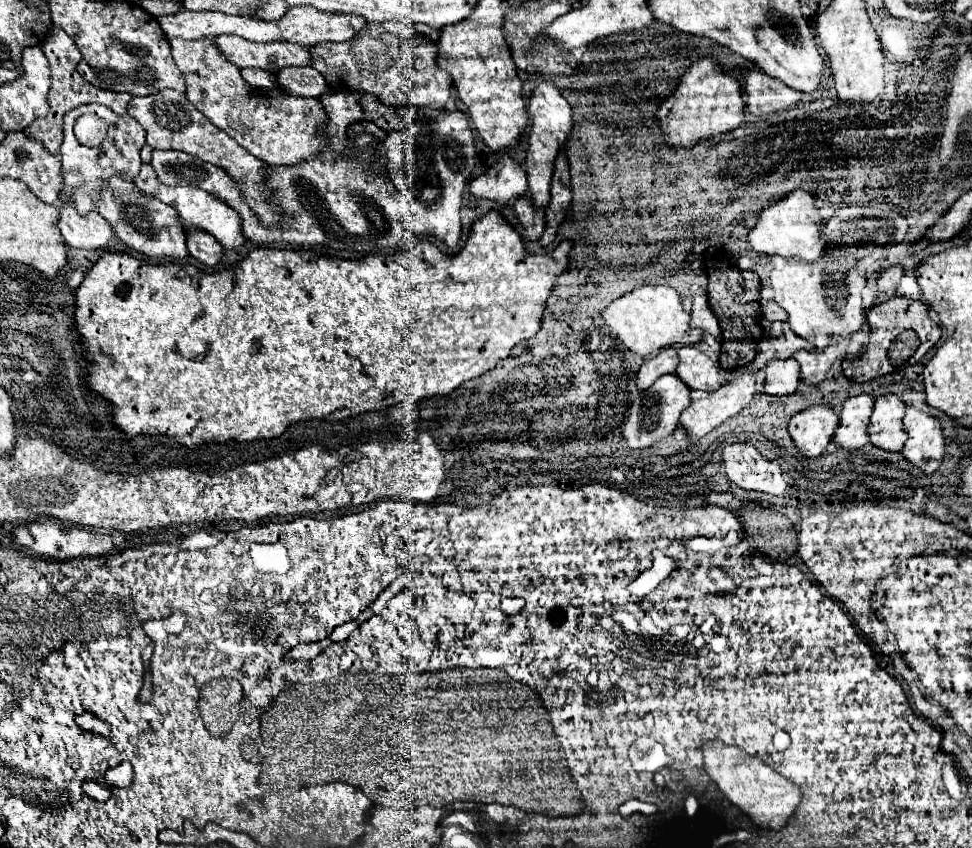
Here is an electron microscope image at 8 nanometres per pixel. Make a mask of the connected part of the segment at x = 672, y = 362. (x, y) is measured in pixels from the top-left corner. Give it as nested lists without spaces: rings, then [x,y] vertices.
[[[668,347],[668,349],[662,349],[656,357],[652,357],[650,361],[646,361],[638,375],[636,375],[636,387],[640,391],[646,391],[650,389],[656,379],[660,379],[662,375],[668,375],[668,373],[674,373],[678,365],[678,355],[676,355],[676,349],[674,347]]]

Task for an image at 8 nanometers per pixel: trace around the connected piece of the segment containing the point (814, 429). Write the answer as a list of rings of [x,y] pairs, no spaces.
[[[812,405],[794,415],[788,423],[788,433],[806,459],[816,459],[824,453],[838,427],[838,415],[828,405]]]

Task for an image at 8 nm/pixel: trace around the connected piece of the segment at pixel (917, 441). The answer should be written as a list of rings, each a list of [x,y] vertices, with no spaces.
[[[908,407],[904,417],[904,431],[908,433],[908,441],[902,449],[904,461],[916,467],[924,467],[928,463],[936,465],[942,461],[944,437],[938,419],[928,417],[914,407]]]

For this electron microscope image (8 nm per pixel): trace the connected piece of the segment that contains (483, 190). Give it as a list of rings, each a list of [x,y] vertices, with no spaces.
[[[502,155],[486,175],[480,175],[470,183],[470,193],[476,199],[490,199],[498,205],[512,205],[518,197],[528,195],[526,173],[514,159]]]

